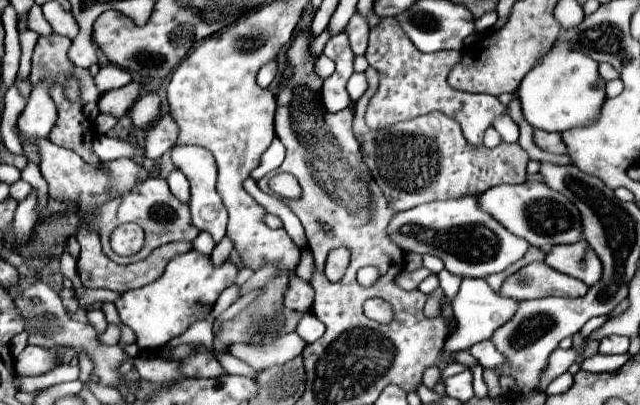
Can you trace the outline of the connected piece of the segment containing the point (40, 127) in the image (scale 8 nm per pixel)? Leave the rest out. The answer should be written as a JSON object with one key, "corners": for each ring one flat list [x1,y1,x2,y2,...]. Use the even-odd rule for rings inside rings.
{"corners":[[43,79,33,87,31,97,17,121,19,129,27,137,47,137,57,121,56,108,49,95,49,85,49,79]]}

